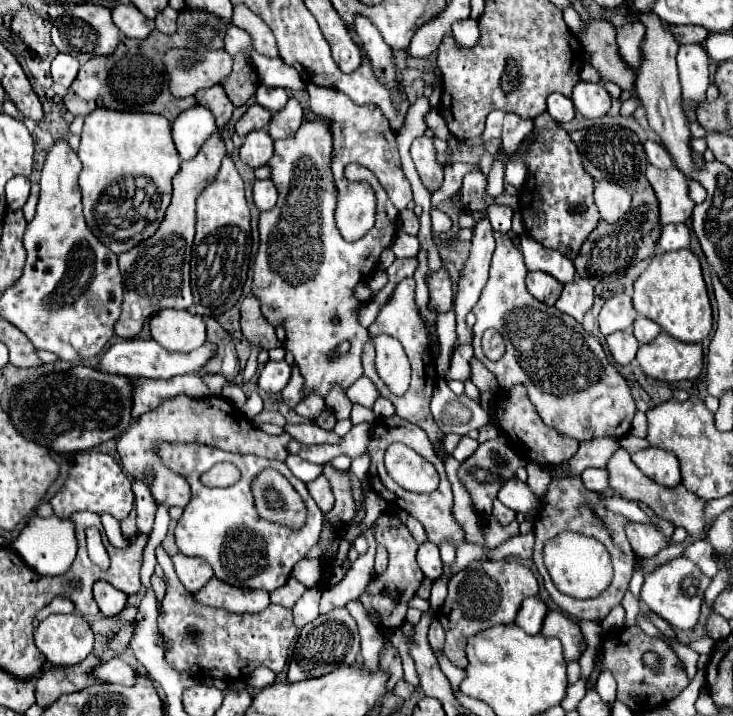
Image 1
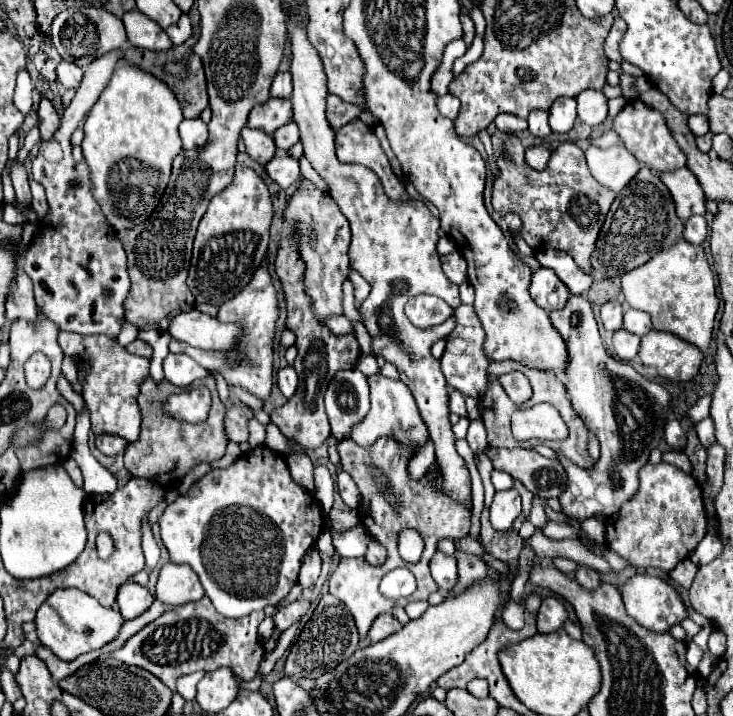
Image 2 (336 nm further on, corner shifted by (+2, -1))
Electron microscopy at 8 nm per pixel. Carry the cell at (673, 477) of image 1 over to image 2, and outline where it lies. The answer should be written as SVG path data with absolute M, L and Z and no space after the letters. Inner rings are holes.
M659 462L645 464L639 470L639 490L621 510L605 520L607 546L627 558L631 566L673 570L681 560L689 558L707 532L707 512L703 504L701 484L677 466Z

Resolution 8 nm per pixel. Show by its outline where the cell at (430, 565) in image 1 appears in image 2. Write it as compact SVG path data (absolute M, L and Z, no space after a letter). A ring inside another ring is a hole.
M435 552L431 558L431 576L441 590L453 590L459 576L457 576L457 562L455 556L445 556L443 552Z

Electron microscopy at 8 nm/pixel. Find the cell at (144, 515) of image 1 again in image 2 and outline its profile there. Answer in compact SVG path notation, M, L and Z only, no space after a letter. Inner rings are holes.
M203 596L197 602L189 602L185 606L177 606L161 614L145 628L141 628L141 632L133 634L121 648L113 650L109 656L125 664L149 670L167 688L171 688L171 692L177 692L175 682L179 676L197 670L211 672L221 666L229 666L239 678L249 682L255 678L259 662L265 656L263 642L257 636L257 626L263 622L263 618L265 618L263 610L257 610L251 612L249 616L229 620L221 616L213 608L213 604L209 604L207 596Z

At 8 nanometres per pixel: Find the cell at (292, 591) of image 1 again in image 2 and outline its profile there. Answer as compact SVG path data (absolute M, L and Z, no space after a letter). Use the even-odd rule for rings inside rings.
M313 548L303 560L303 566L299 572L299 584L303 588L311 588L319 578L319 572L321 572L321 556L319 556L319 550Z

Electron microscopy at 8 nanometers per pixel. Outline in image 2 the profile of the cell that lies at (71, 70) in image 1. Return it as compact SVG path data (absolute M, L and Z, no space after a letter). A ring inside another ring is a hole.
M61 62L57 66L57 80L65 86L65 88L77 88L77 84L81 84L81 68L69 62Z

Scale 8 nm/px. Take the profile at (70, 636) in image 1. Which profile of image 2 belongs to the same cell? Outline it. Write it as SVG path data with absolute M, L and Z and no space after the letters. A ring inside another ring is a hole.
M77 588L55 590L41 604L41 608L37 610L37 618L35 618L37 636L41 644L45 648L51 648L51 652L63 662L71 662L81 654L99 650L105 644L113 642L113 638L117 638L119 634L121 624L123 624L123 616L117 608L105 608L93 596Z

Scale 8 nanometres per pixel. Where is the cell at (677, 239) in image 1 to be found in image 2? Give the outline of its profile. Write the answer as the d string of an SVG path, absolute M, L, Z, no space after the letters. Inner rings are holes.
M691 216L685 222L685 240L691 244L703 244L707 236L707 220L705 216Z

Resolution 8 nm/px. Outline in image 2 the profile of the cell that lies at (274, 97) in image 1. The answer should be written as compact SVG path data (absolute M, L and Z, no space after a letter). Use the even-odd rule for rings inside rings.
M277 72L273 86L271 86L271 96L273 98L289 98L291 96L291 72Z

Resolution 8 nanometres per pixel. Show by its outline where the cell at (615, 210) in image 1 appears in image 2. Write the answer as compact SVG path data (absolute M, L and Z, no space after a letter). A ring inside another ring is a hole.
M591 146L585 152L585 156L593 178L613 192L623 190L641 168L637 158L623 146L611 148Z

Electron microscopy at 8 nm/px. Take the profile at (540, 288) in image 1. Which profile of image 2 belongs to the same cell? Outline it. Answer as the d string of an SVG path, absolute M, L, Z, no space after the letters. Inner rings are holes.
M539 268L531 278L531 296L547 312L561 310L569 300L569 288L547 268Z

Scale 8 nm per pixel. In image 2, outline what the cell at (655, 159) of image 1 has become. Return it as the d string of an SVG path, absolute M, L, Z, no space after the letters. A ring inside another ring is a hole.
M639 98L629 100L625 108L613 118L613 130L623 140L623 146L645 166L657 170L657 172L673 172L687 164L685 154L681 152L679 144L673 140L673 134L669 132L669 126L665 124L665 116L657 112L655 108L649 108Z

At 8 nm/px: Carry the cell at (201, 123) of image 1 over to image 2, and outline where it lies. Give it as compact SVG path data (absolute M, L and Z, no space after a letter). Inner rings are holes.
M201 118L183 120L179 126L179 132L181 132L181 140L183 140L185 150L201 148L207 142L207 124Z

